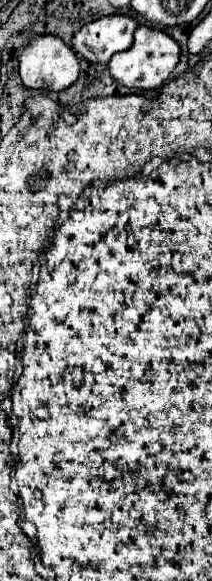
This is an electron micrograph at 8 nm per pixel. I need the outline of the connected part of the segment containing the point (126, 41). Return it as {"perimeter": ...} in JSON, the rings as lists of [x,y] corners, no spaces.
{"perimeter":[[[103,16],[75,32],[71,46],[89,62],[109,62],[115,52],[123,52],[133,44],[135,28],[137,20],[131,16]]]}

